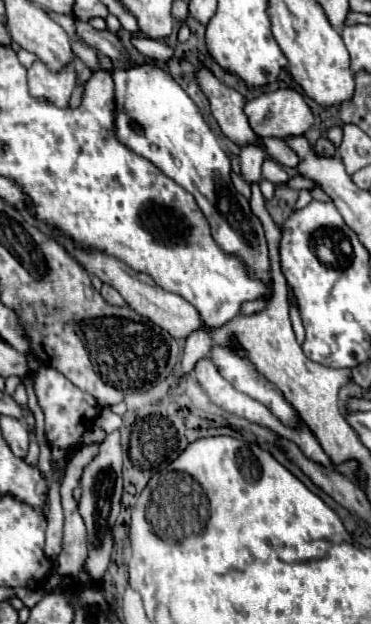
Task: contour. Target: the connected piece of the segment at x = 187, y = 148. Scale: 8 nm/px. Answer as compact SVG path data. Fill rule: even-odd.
M153 62L115 66L111 74L115 82L115 130L119 142L137 156L153 162L165 176L191 192L197 200L197 206L211 224L215 242L225 252L239 256L253 276L271 280L263 226L251 212L249 200L235 190L231 182L231 158L219 146L219 140L207 126L199 106L167 70Z

